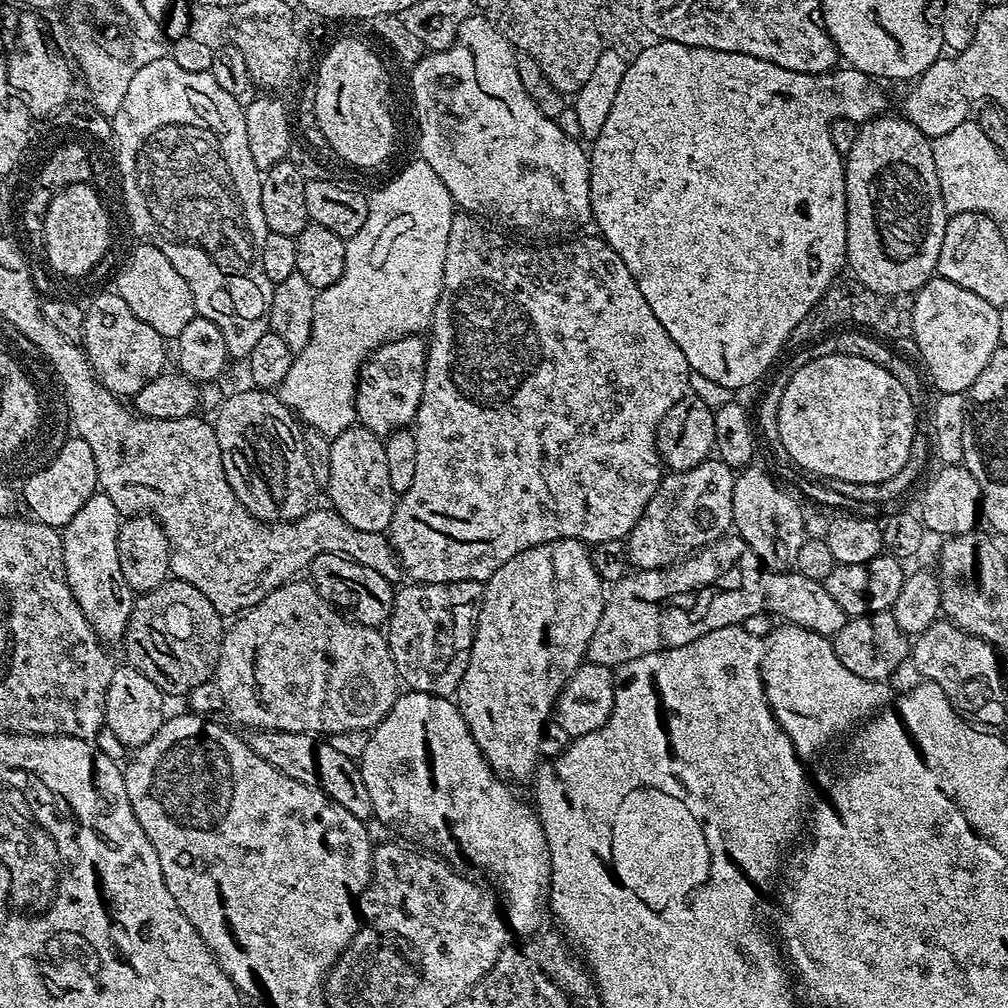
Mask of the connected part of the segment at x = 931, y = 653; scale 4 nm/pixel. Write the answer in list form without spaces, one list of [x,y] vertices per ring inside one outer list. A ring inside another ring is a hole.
[[[940,618],[915,637],[910,648],[910,664],[920,676],[927,673],[933,680],[940,681],[956,704],[964,708],[975,707],[976,701],[989,690],[992,680],[1001,678],[998,667],[997,649],[982,638],[971,636],[947,618]]]

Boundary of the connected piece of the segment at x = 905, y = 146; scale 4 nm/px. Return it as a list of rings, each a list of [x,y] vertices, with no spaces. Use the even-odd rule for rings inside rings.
[[[903,115],[884,116],[861,123],[856,129],[854,146],[846,153],[846,257],[851,275],[870,290],[883,296],[915,293],[933,279],[942,238],[950,213],[944,208],[938,170],[934,166],[932,140]]]

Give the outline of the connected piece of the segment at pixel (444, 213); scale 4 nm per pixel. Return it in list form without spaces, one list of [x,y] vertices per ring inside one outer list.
[[[419,158],[413,160],[413,164],[406,165],[389,184],[382,185],[376,193],[371,193],[368,196],[366,222],[362,222],[362,228],[358,230],[358,234],[347,237],[344,245],[346,262],[344,263],[342,276],[338,278],[338,282],[334,282],[329,288],[319,289],[318,295],[313,302],[312,333],[309,336],[309,342],[304,349],[295,353],[292,365],[290,366],[290,374],[286,374],[284,383],[278,389],[278,395],[287,408],[291,408],[293,413],[305,425],[308,423],[307,427],[309,429],[318,431],[329,438],[337,436],[357,423],[356,381],[360,379],[360,368],[363,366],[364,361],[367,360],[368,353],[373,352],[375,348],[380,347],[381,344],[393,338],[417,333],[423,324],[425,327],[431,321],[434,306],[442,294],[442,278],[444,277],[444,267],[446,266],[446,242],[450,238],[450,222],[454,215],[452,195],[450,194],[450,190],[446,190],[442,178],[438,178],[438,174],[434,174],[434,170],[430,170],[428,164],[425,164]]]

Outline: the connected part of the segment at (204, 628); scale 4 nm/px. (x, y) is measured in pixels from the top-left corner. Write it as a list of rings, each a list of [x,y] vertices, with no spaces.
[[[169,578],[135,597],[128,628],[122,637],[127,663],[154,682],[169,697],[183,697],[194,686],[213,679],[226,631],[218,610],[190,582]]]

